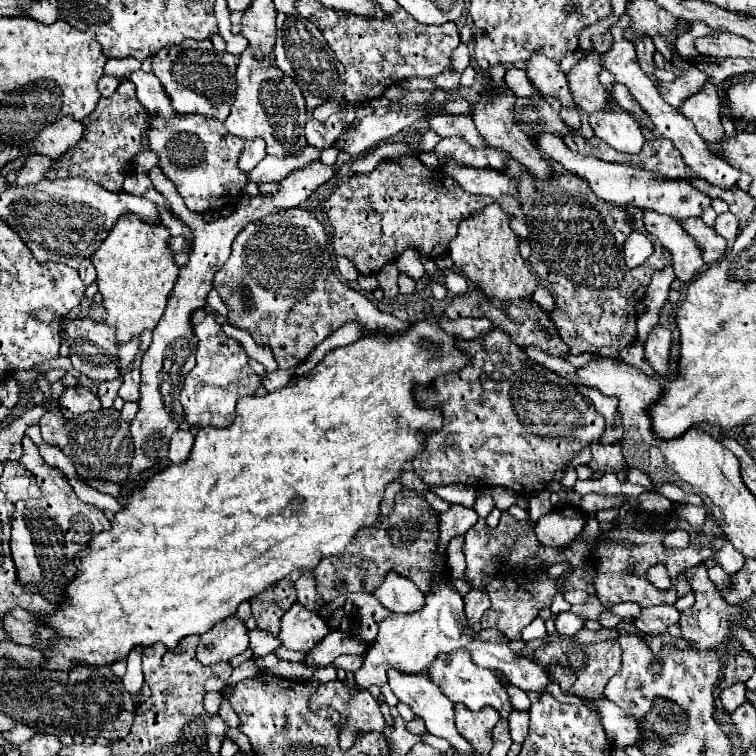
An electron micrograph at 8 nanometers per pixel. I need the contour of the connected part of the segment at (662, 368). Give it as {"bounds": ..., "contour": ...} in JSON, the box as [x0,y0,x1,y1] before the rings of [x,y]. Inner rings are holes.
{"bounds":[643,325,671,375],"contour":[[[655,325],[649,333],[643,349],[645,349],[645,359],[659,375],[667,375],[669,347],[671,347],[671,331],[665,329],[663,325]]]}

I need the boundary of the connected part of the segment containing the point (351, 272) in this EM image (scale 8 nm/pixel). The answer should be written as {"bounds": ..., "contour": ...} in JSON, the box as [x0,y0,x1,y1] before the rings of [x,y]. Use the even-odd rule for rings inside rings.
{"bounds":[337,256,359,282],"contour":[[[337,256],[337,269],[346,282],[352,282],[357,280],[359,272],[356,267],[346,257]]]}

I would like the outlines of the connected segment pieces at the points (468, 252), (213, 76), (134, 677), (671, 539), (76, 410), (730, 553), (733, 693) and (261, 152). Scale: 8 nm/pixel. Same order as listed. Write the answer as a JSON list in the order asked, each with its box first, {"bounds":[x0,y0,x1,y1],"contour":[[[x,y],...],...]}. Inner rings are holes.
[{"bounds":[449,205,537,301],"contour":[[[489,205],[483,213],[477,213],[459,225],[459,233],[449,245],[449,257],[453,259],[457,271],[481,289],[487,299],[509,301],[533,297],[537,279],[519,255],[517,245],[517,235],[509,227],[509,217],[499,205]]]},{"bounds":[151,41,235,121],"contour":[[[183,41],[175,47],[165,47],[159,57],[153,57],[151,71],[161,81],[171,105],[177,113],[201,113],[223,121],[233,103],[235,91],[235,57],[227,51],[215,51],[211,41]]]},{"bounds":[123,651,143,693],"contour":[[[131,651],[127,657],[127,673],[123,675],[123,685],[129,693],[139,693],[143,687],[143,671],[141,671],[141,651]]]},{"bounds":[663,529,689,547],"contour":[[[677,529],[673,533],[665,533],[663,541],[665,541],[665,547],[687,547],[689,545],[689,533],[683,529]]]},{"bounds":[59,383,101,421],"contour":[[[79,383],[79,385],[67,387],[63,391],[63,395],[59,399],[59,409],[63,413],[63,419],[71,421],[85,411],[99,411],[101,403],[99,403],[97,395],[87,385]]]},{"bounds":[715,541,745,575],"contour":[[[719,541],[719,547],[715,547],[715,559],[717,559],[719,566],[729,575],[733,575],[743,567],[745,557],[735,551],[735,547],[729,541]]]},{"bounds":[719,683,745,713],"contour":[[[737,683],[735,687],[727,687],[721,695],[719,695],[721,703],[723,703],[723,709],[727,713],[733,713],[739,705],[745,703],[745,687],[741,683]]]},{"bounds":[237,139,267,173],"contour":[[[261,139],[245,141],[237,165],[239,165],[239,169],[241,169],[243,173],[247,173],[247,171],[251,171],[251,167],[255,167],[265,155],[267,155],[267,153],[265,153],[265,147],[263,147],[263,141],[261,141]]]}]

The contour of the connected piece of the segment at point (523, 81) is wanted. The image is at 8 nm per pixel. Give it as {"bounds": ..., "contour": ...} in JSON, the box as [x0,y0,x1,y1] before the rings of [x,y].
{"bounds":[505,69,539,99],"contour":[[[509,69],[507,75],[505,75],[505,85],[517,95],[517,97],[523,97],[523,95],[533,95],[535,99],[539,99],[539,91],[535,91],[535,87],[531,87],[531,81],[527,79],[525,71],[523,69]]]}

